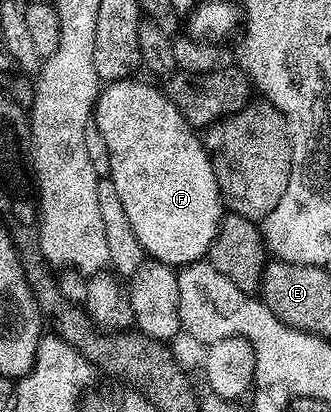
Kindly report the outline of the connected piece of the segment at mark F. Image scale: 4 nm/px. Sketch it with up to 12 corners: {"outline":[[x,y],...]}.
{"outline":[[101,86],[92,124],[147,258],[209,254],[224,202],[161,88]]}

